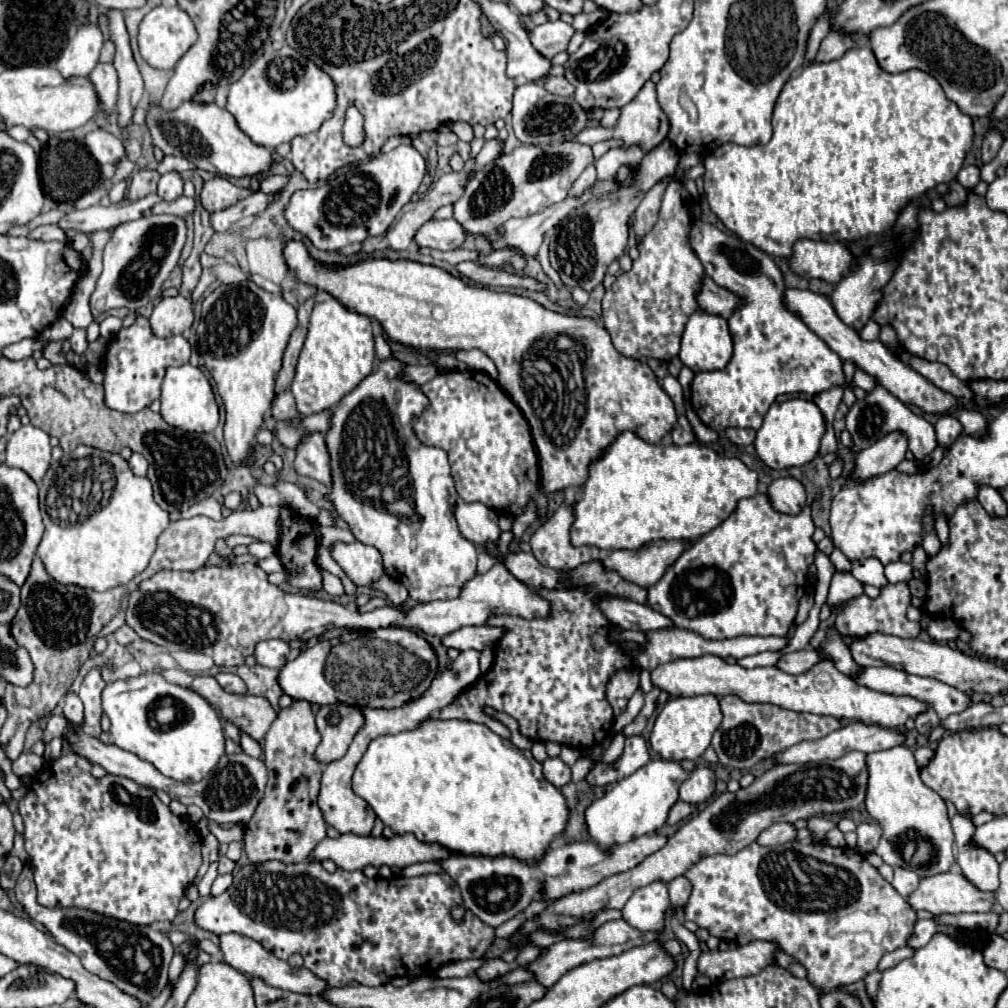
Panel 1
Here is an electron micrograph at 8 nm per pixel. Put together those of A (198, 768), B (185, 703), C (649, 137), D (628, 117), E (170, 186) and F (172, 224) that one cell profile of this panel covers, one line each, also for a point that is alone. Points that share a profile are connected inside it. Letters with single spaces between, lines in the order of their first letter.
A B
C D
E
F

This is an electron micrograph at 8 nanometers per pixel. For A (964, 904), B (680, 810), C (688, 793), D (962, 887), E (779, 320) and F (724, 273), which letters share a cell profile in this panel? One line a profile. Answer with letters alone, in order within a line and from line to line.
A D
B
C
E F

